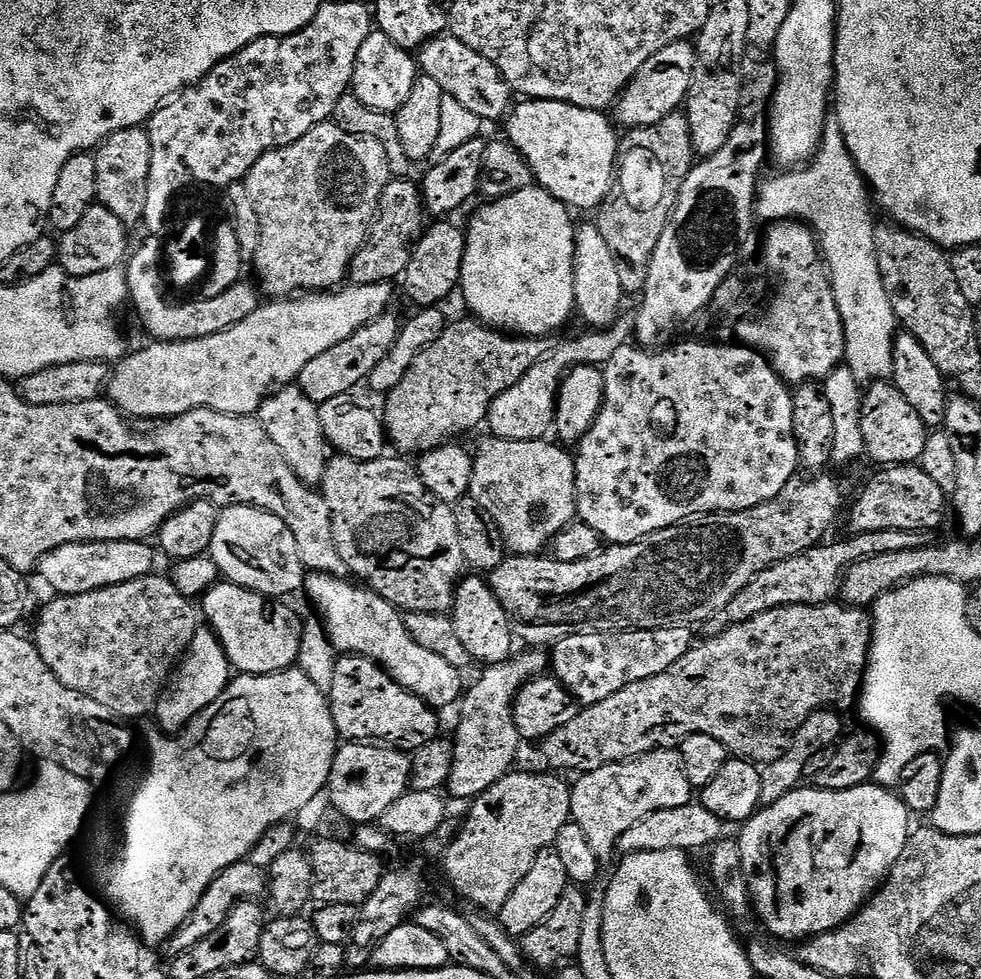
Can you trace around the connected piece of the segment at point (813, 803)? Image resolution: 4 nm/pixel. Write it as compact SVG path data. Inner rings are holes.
M876 782L860 784L857 788L842 790L841 792L828 792L825 788L815 786L804 787L797 787L796 791L786 794L778 802L761 807L756 815L751 816L746 821L743 827L739 829L739 832L741 832L738 833L740 849L742 850L742 870L748 883L746 892L747 895L752 895L752 904L756 907L761 922L774 935L781 936L784 940L800 940L799 942L819 936L822 932L833 932L834 929L842 927L847 920L852 919L864 907L866 901L876 891L881 881L892 871L910 835L910 827L908 828L910 813L904 801L900 799L895 791L887 792L886 789L879 788Z

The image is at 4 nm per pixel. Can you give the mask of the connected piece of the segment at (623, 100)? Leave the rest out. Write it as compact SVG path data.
M679 40L670 46L662 46L658 54L646 58L646 62L642 62L642 68L624 87L620 99L614 105L615 123L624 130L650 127L677 111L688 96L690 78L694 74L695 57L695 47L688 40Z

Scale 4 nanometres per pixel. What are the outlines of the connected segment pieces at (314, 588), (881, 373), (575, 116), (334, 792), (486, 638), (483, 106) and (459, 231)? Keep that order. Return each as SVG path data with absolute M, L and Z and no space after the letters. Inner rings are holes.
M309 571L304 578L303 591L308 592L312 604L323 621L325 633L335 651L340 654L365 656L380 665L398 686L422 698L431 708L443 710L447 704L455 705L466 688L461 669L455 668L433 650L419 645L413 629L404 625L405 618L386 598L360 582L331 572Z
M832 122L827 125L820 148L816 155L807 161L806 166L793 167L791 170L784 170L780 173L782 173L781 176L772 176L768 181L765 179L759 185L755 215L759 219L761 216L764 222L791 218L810 225L818 237L818 243L826 259L828 273L832 278L834 294L838 302L838 310L844 322L846 346L843 363L854 374L854 378L862 382L888 380L896 361L898 321L892 305L892 294L886 290L878 264L876 253L878 224L877 221L872 221L873 201L870 199L870 189L850 154L839 124Z
M524 98L507 113L506 138L524 155L539 187L554 194L569 209L596 210L614 188L620 155L617 125L604 116L603 111L594 108Z
M344 742L337 747L327 789L333 809L359 826L379 821L380 816L409 791L411 779L411 759L400 749L376 742Z
M468 574L457 583L455 603L450 617L459 641L473 661L481 660L481 665L491 666L511 659L514 652L512 649L514 626L510 614L498 602L497 596L493 594L491 583L483 575Z
M445 34L427 40L418 50L418 68L423 75L434 78L446 96L462 102L462 106L466 106L466 110L472 111L482 122L496 120L500 115L501 119L513 107L513 90L505 82L498 66L494 66L490 58L478 54L478 50L470 50L466 42L458 42L454 35Z
M440 218L432 224L429 223L420 239L416 241L410 254L410 262L406 266L402 283L404 292L416 303L417 309L434 308L443 305L444 299L460 286L462 274L463 255L466 254L467 242L465 229L451 224L451 219Z

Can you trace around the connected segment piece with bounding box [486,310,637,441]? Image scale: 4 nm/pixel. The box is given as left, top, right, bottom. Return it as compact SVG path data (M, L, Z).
M635 311L627 312L620 315L607 329L586 330L586 333L570 338L556 345L549 353L541 355L514 386L508 387L492 400L486 417L487 425L490 426L489 431L497 439L503 440L543 439L553 425L556 393L559 392L560 381L567 375L569 369L578 365L603 366L618 347L633 341L636 335L637 316Z

